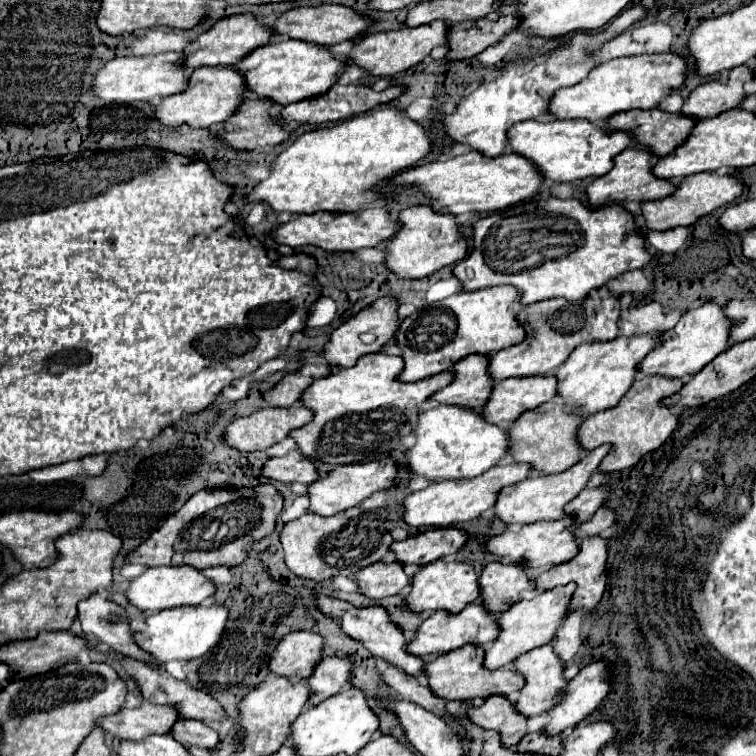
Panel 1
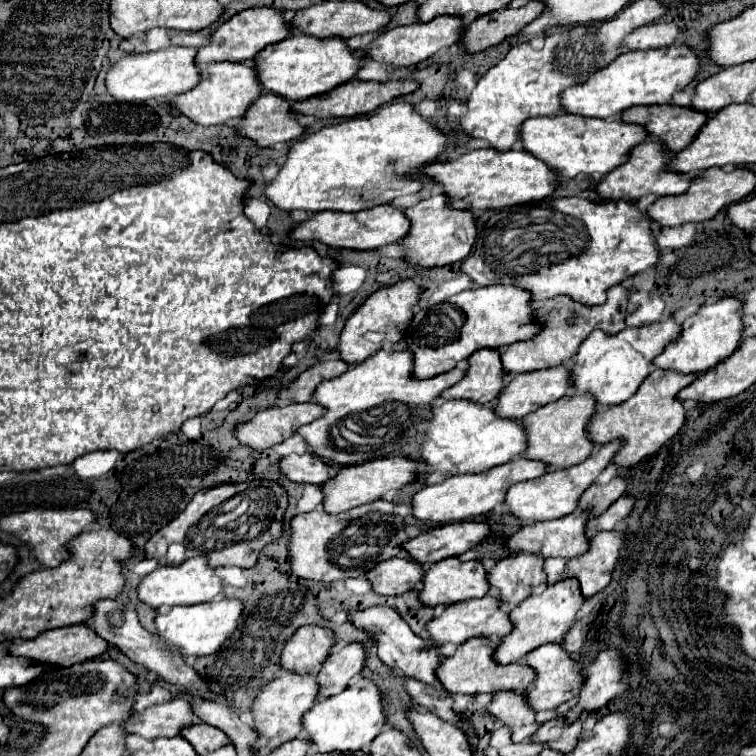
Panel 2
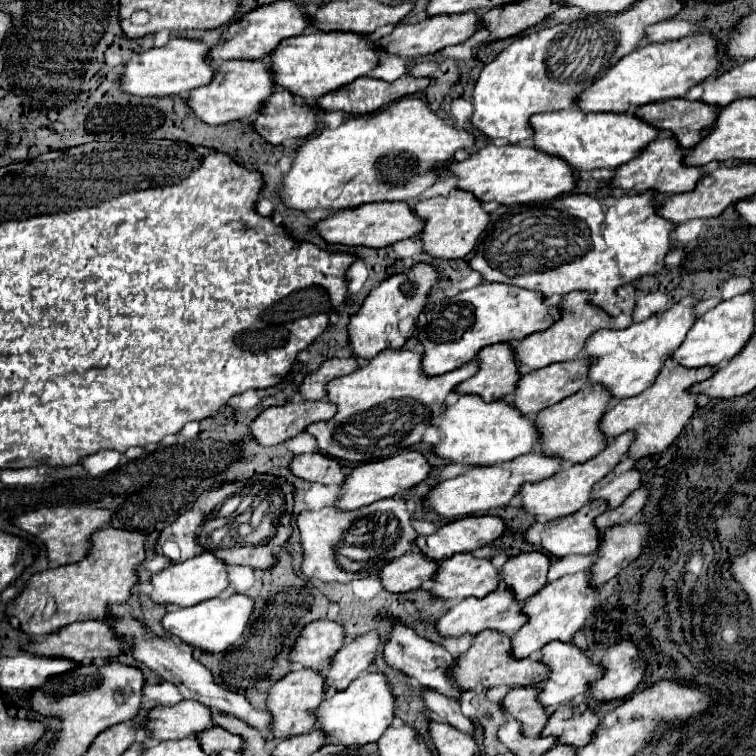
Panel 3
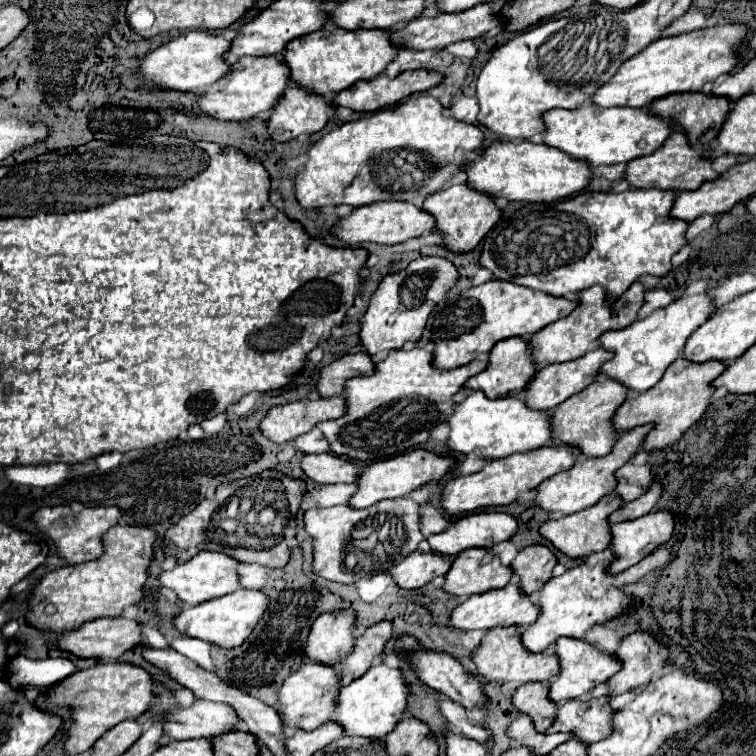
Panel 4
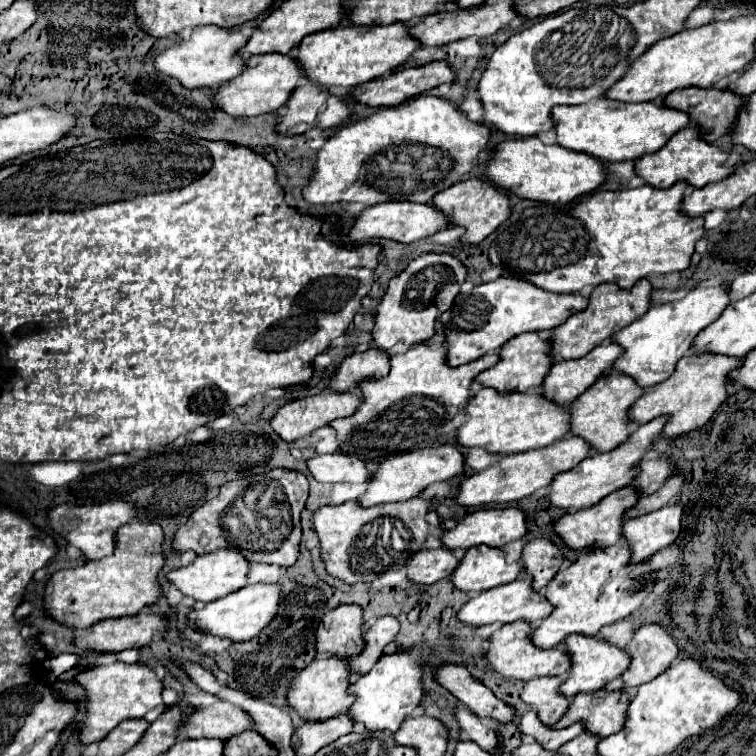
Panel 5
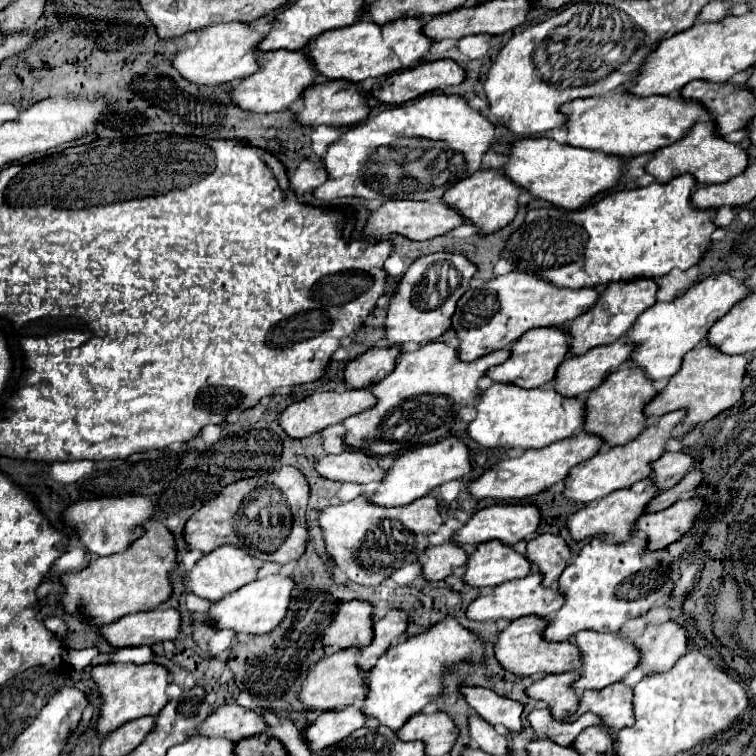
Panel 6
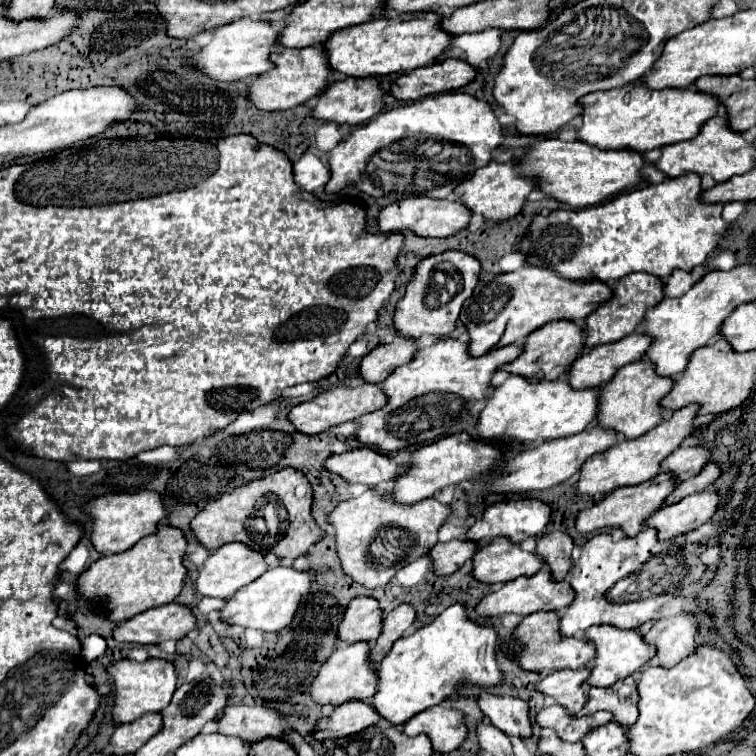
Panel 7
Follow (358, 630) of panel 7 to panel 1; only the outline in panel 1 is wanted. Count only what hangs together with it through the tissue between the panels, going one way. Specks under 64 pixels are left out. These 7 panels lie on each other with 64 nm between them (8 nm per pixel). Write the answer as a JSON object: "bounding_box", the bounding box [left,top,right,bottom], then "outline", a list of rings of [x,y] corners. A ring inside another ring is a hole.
{"bounding_box":[270,630,324,682],"outline":[[[298,630],[286,634],[270,658],[270,670],[286,676],[290,682],[298,682],[312,676],[316,664],[322,660],[322,652],[324,640],[318,632]]]}

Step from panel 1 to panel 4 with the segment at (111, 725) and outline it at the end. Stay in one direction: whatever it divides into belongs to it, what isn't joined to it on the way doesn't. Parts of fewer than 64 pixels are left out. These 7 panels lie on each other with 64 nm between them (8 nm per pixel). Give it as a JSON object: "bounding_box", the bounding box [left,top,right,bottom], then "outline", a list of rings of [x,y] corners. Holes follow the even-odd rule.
{"bounding_box":[164,700,240,740],"outline":[[[198,700],[190,708],[174,708],[164,714],[164,732],[172,740],[216,738],[224,732],[238,730],[240,718],[234,708],[220,702]]]}

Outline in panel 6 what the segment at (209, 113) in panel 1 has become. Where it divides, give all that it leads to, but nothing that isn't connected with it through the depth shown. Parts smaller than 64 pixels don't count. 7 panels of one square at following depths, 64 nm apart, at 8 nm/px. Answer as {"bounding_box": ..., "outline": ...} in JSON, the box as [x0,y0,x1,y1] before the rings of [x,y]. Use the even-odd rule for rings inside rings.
{"bounding_box":[232,50,320,114],"outline":[[[292,50],[260,52],[258,62],[262,68],[256,74],[244,78],[232,90],[232,100],[240,108],[252,110],[258,114],[288,110],[294,102],[300,100],[300,92],[304,92],[304,88],[312,88],[312,84],[316,84],[316,78],[320,76],[316,72],[316,66],[312,64],[312,58],[304,50],[298,50],[298,52],[292,52]]]}

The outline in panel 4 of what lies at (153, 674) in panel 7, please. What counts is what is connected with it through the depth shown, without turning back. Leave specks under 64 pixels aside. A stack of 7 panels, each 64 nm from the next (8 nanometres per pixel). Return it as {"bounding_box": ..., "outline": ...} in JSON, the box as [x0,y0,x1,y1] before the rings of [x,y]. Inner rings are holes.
{"bounding_box":[48,662,154,754],"outline":[[[112,662],[112,664],[98,664],[94,668],[78,670],[76,674],[64,678],[62,682],[54,684],[48,694],[48,706],[74,706],[74,724],[68,730],[66,752],[80,754],[94,746],[94,742],[120,724],[122,720],[136,720],[154,704],[154,680],[152,676],[140,668],[126,662]]]}

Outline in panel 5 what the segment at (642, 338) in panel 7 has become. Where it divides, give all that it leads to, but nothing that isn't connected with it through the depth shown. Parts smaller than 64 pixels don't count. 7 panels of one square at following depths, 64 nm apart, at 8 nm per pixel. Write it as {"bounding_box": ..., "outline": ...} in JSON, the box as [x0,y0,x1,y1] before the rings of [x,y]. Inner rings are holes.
{"bounding_box":[544,342,622,404],"outline":[[[608,342],[596,346],[580,360],[560,360],[550,368],[544,380],[544,394],[558,404],[572,402],[576,396],[584,394],[600,376],[608,374],[620,356],[622,348],[616,342]]]}

